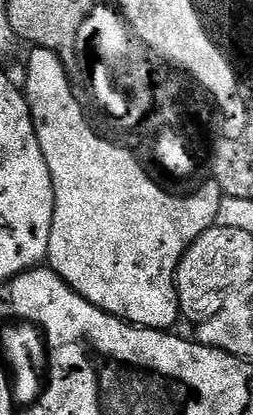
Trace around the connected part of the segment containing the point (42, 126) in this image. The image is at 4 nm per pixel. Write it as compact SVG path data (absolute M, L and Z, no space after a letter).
M31 48L30 58L25 58L25 64L28 71L28 81L24 90L24 96L30 114L34 120L34 126L38 129L38 138L40 139L40 151L44 151L44 159L48 163L48 171L52 175L52 187L54 188L54 218L52 219L52 235L48 239L48 265L55 269L74 288L81 297L88 299L96 307L100 307L104 312L111 313L114 317L120 317L130 322L132 325L140 325L143 329L161 329L169 330L170 325L180 321L180 310L178 308L178 264L182 262L182 257L188 251L188 247L204 231L208 231L216 224L220 203L224 196L221 187L212 179L207 180L207 185L199 184L197 186L197 197L183 200L172 199L172 194L165 196L163 192L155 188L151 181L143 176L141 170L137 170L134 160L126 154L116 152L107 147L103 141L98 141L94 133L84 131L84 122L81 115L76 115L77 109L83 106L83 102L78 99L74 93L74 86L70 84L70 79L66 74L64 63L61 62L57 53L52 50L42 48Z

